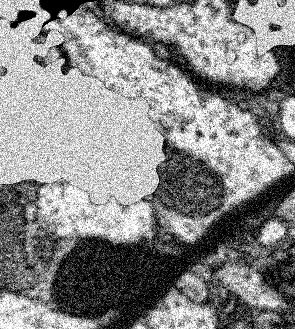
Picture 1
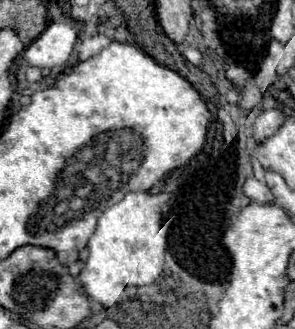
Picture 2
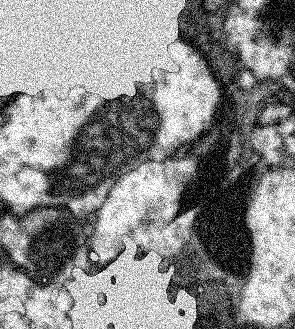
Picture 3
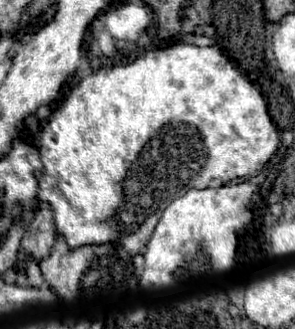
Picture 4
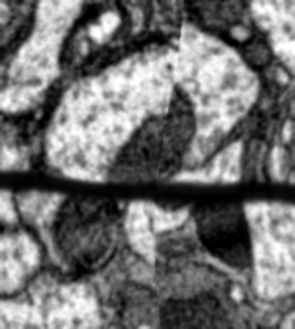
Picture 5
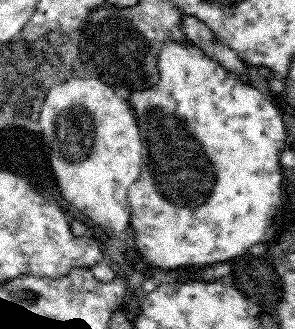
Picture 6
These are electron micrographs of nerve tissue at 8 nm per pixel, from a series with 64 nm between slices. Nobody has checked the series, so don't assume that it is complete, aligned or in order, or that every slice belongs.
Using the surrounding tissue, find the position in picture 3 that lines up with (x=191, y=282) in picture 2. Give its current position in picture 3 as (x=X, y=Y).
(x=213, y=263)

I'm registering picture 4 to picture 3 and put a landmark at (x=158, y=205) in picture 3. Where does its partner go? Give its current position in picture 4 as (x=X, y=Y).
(x=204, y=238)

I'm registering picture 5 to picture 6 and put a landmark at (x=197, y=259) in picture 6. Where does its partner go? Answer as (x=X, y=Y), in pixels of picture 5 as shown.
(x=235, y=55)

